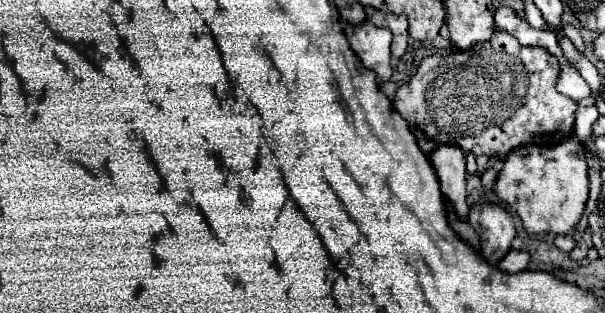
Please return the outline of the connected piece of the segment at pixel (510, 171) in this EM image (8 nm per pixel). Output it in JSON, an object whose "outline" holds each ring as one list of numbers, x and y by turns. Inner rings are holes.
{"outline":[[574,136,550,148,520,146,506,156,504,168,500,170,492,190,522,218,528,234,570,234,588,200,588,166,584,146]]}

